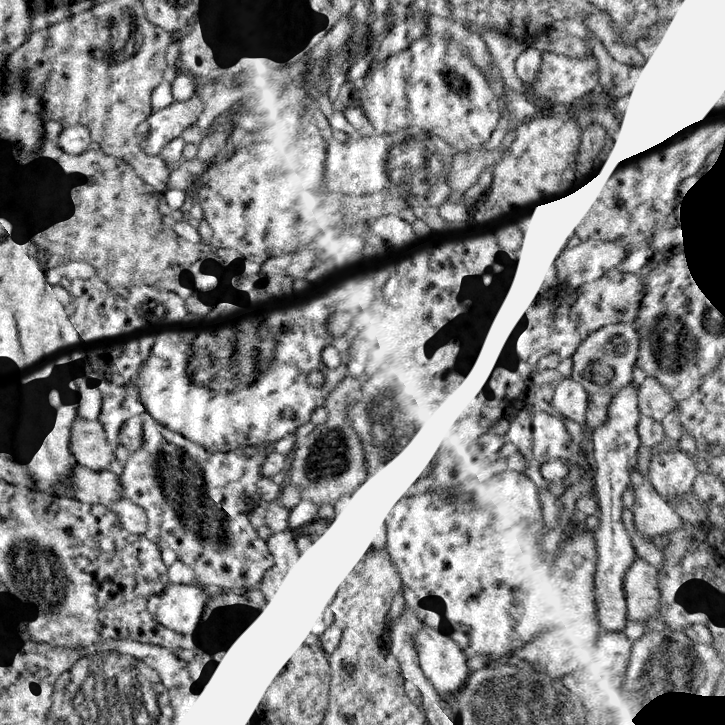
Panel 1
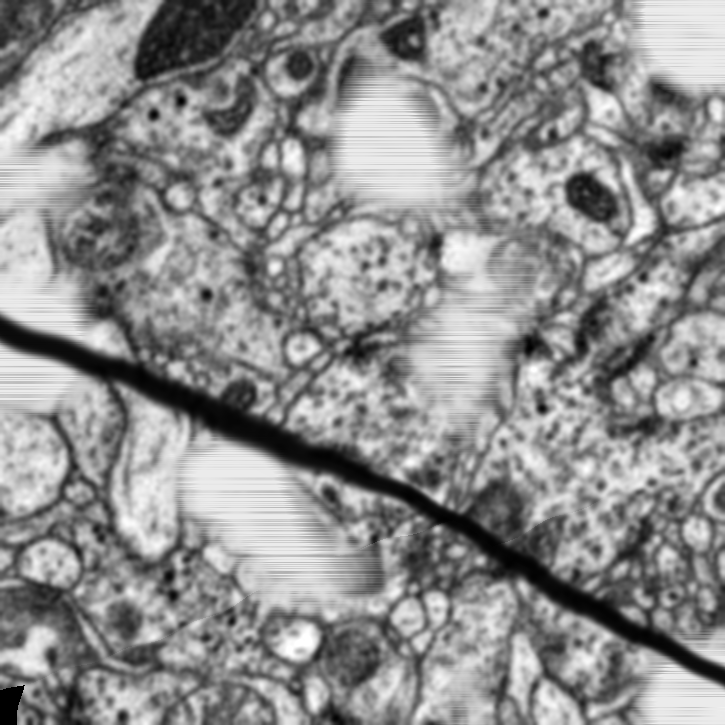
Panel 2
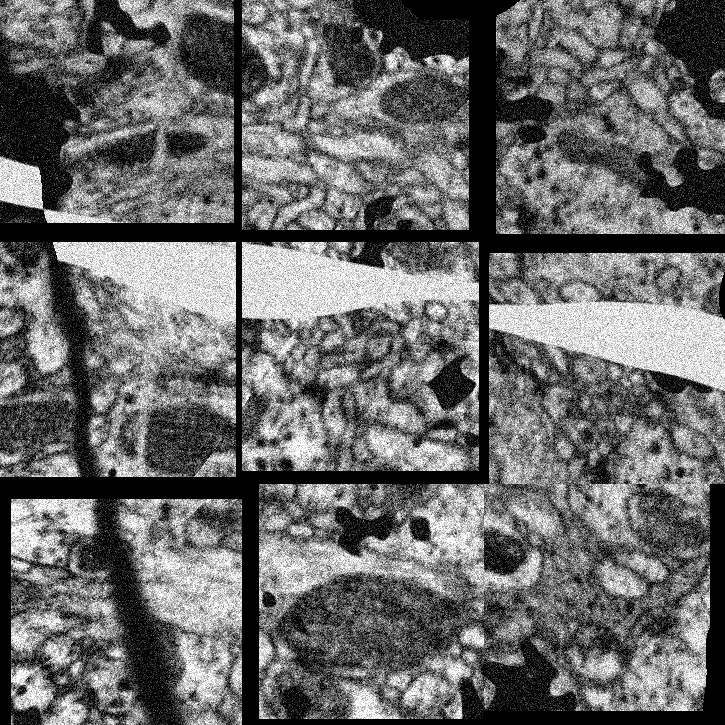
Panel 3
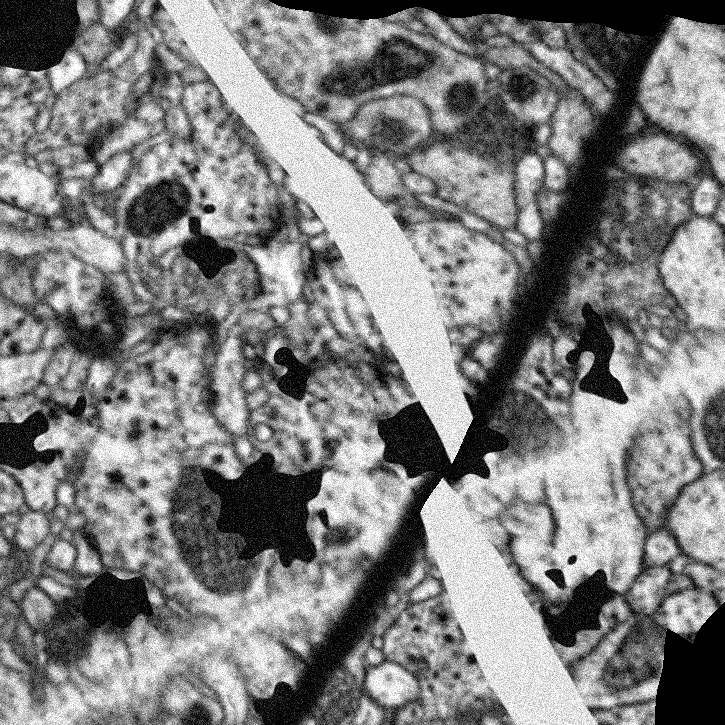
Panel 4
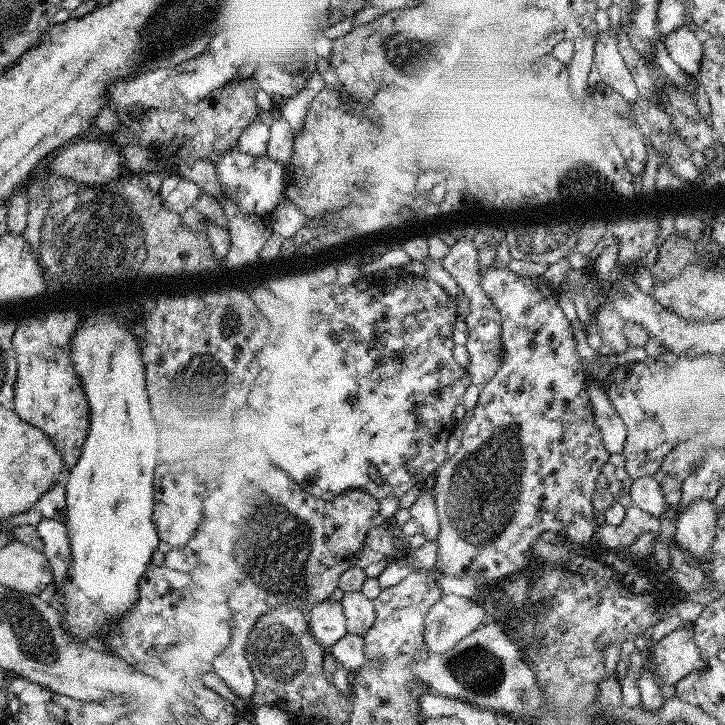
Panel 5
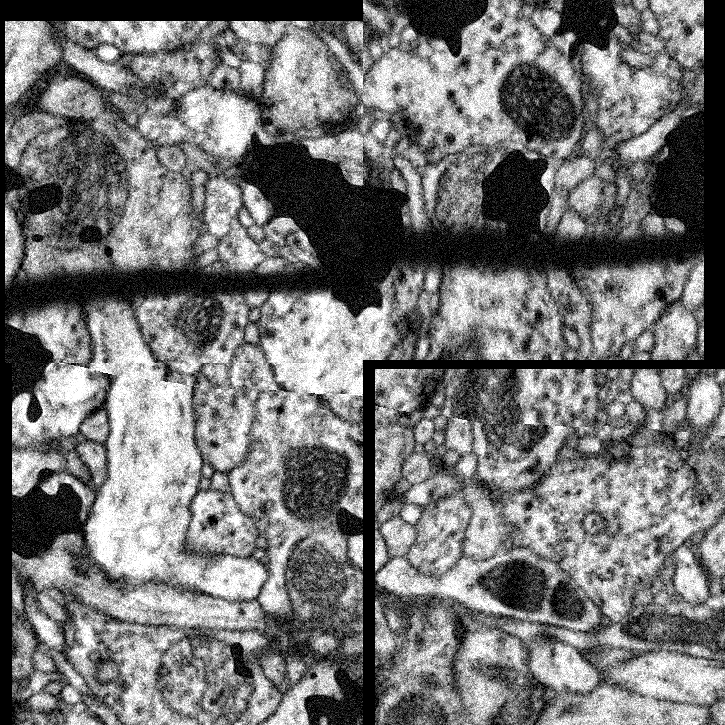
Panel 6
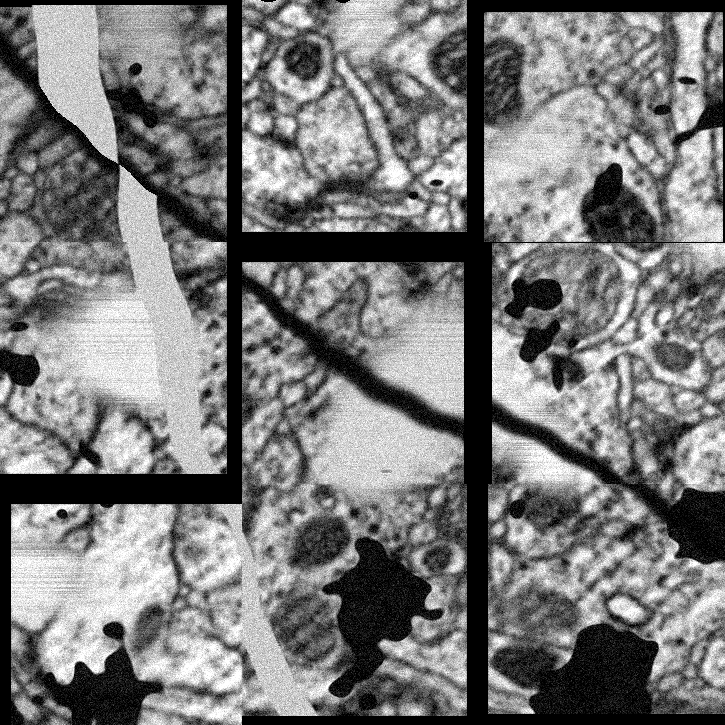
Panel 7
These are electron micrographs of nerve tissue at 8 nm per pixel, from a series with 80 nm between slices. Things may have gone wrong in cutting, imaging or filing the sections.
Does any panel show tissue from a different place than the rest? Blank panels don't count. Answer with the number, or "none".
3

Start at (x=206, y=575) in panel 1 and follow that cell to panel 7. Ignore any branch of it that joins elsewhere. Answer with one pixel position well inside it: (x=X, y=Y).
(x=301, y=544)

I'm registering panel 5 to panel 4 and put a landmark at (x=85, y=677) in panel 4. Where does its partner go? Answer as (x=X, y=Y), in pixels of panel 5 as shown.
(x=605, y=638)

